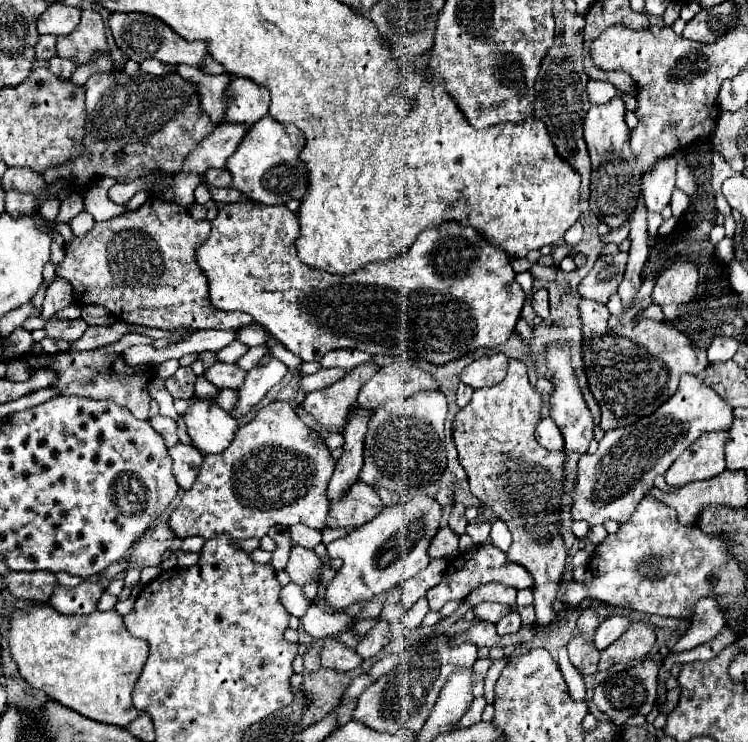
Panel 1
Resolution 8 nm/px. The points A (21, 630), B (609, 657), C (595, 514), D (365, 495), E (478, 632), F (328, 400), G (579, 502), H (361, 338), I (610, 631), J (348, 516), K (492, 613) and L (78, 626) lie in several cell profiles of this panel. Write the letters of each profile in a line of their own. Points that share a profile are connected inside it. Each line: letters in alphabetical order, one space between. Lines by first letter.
A L
B
C G
D J
E
F
H
I
K

